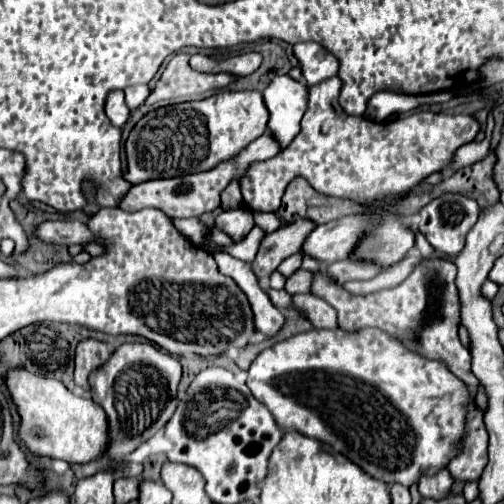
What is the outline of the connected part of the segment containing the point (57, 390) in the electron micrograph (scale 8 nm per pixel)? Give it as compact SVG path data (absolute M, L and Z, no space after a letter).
M10 370L6 382L22 418L20 440L30 452L58 458L68 464L88 464L106 456L110 444L108 420L102 406L92 398L76 396L62 382L36 376L28 370Z

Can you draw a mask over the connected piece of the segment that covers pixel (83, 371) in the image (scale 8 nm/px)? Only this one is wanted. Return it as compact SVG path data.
M84 340L76 348L76 372L74 372L74 384L82 388L86 394L90 394L88 376L90 372L104 366L110 358L110 346L98 340Z

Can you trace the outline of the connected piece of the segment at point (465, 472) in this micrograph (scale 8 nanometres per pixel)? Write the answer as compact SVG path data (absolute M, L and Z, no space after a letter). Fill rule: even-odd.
M474 400L470 402L470 416L468 416L468 434L466 442L462 444L462 454L450 462L448 472L454 480L468 484L482 476L484 466L488 464L488 432L482 422L480 408L476 408Z

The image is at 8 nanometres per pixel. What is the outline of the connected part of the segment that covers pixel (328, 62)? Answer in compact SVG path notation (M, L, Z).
M308 42L308 44L296 44L294 46L294 56L300 62L302 74L308 84L318 84L322 80L328 80L336 76L338 72L338 62L336 58L322 50L318 44Z

